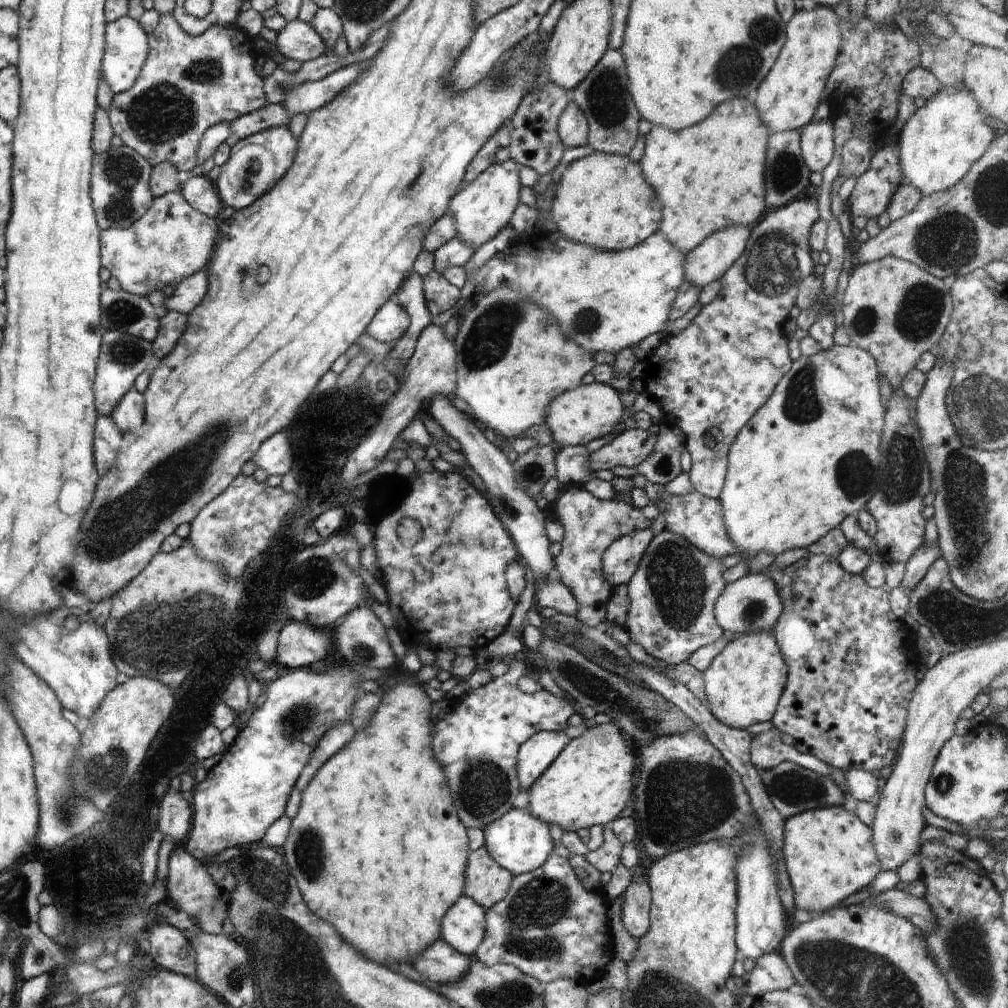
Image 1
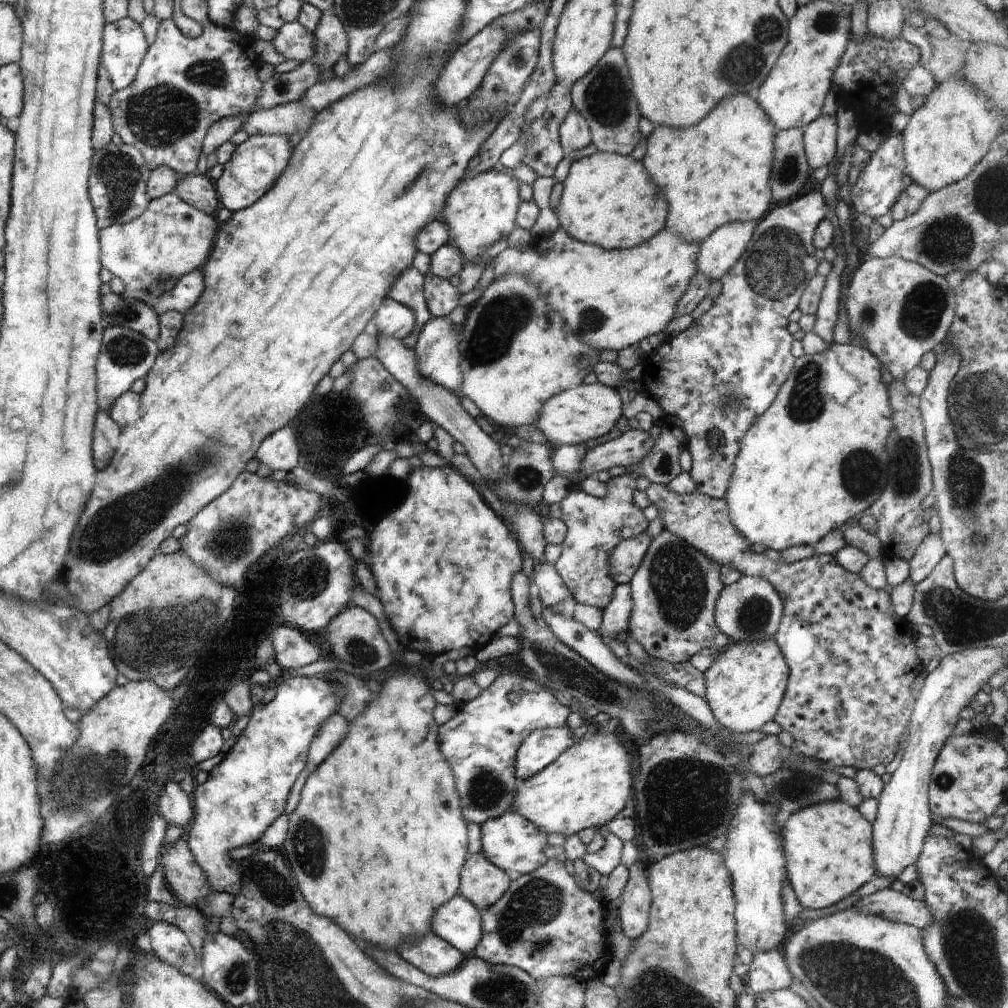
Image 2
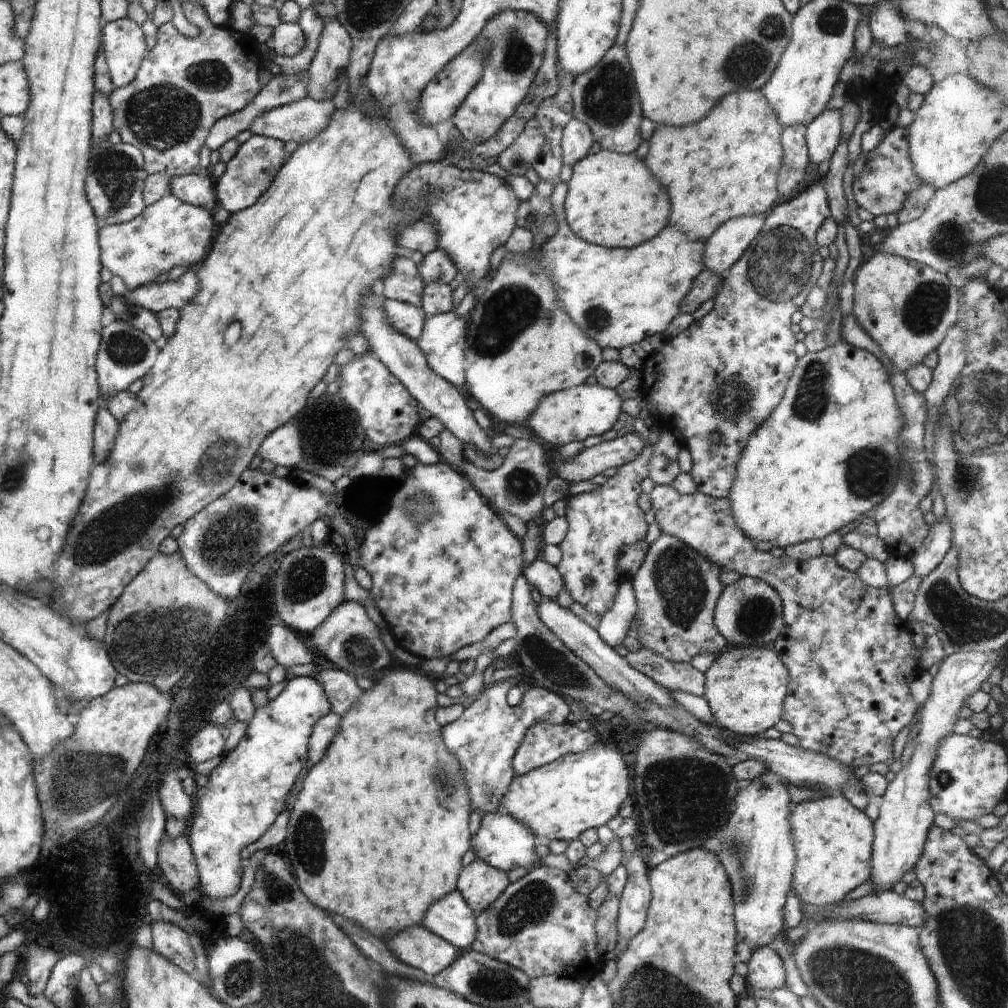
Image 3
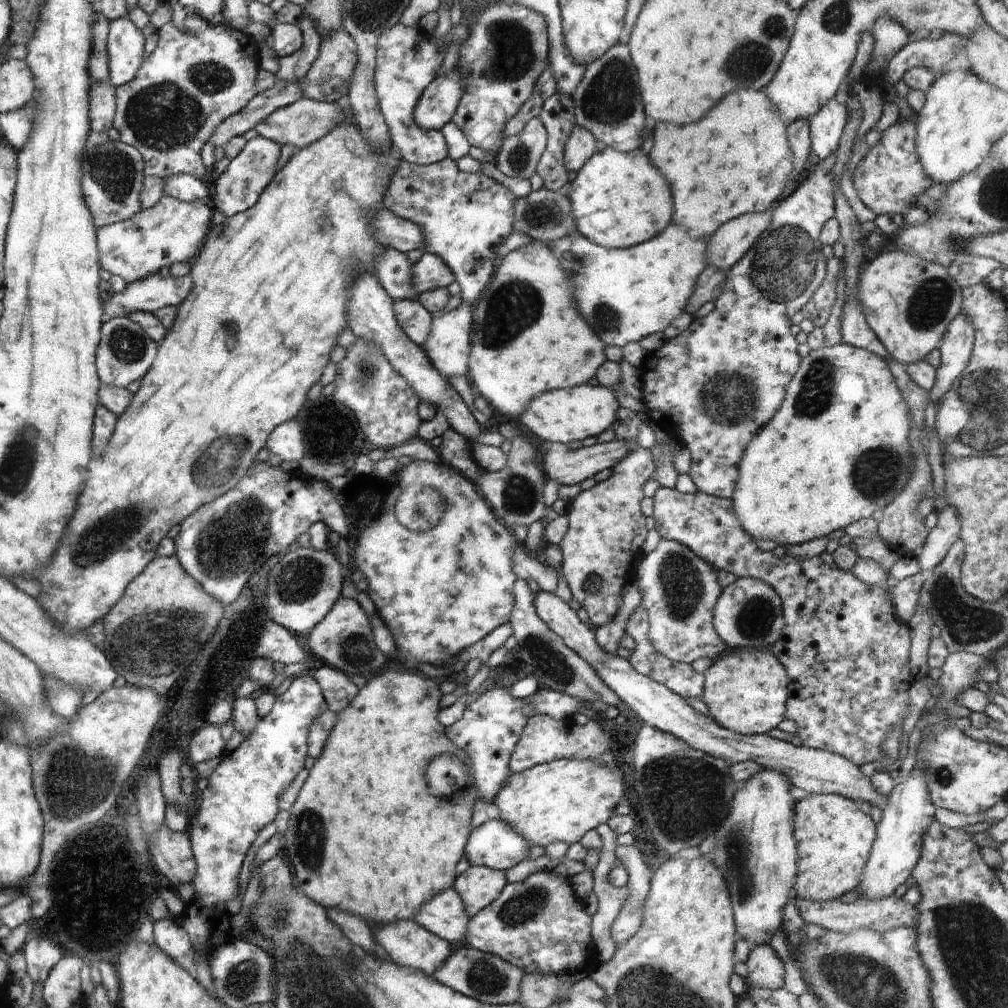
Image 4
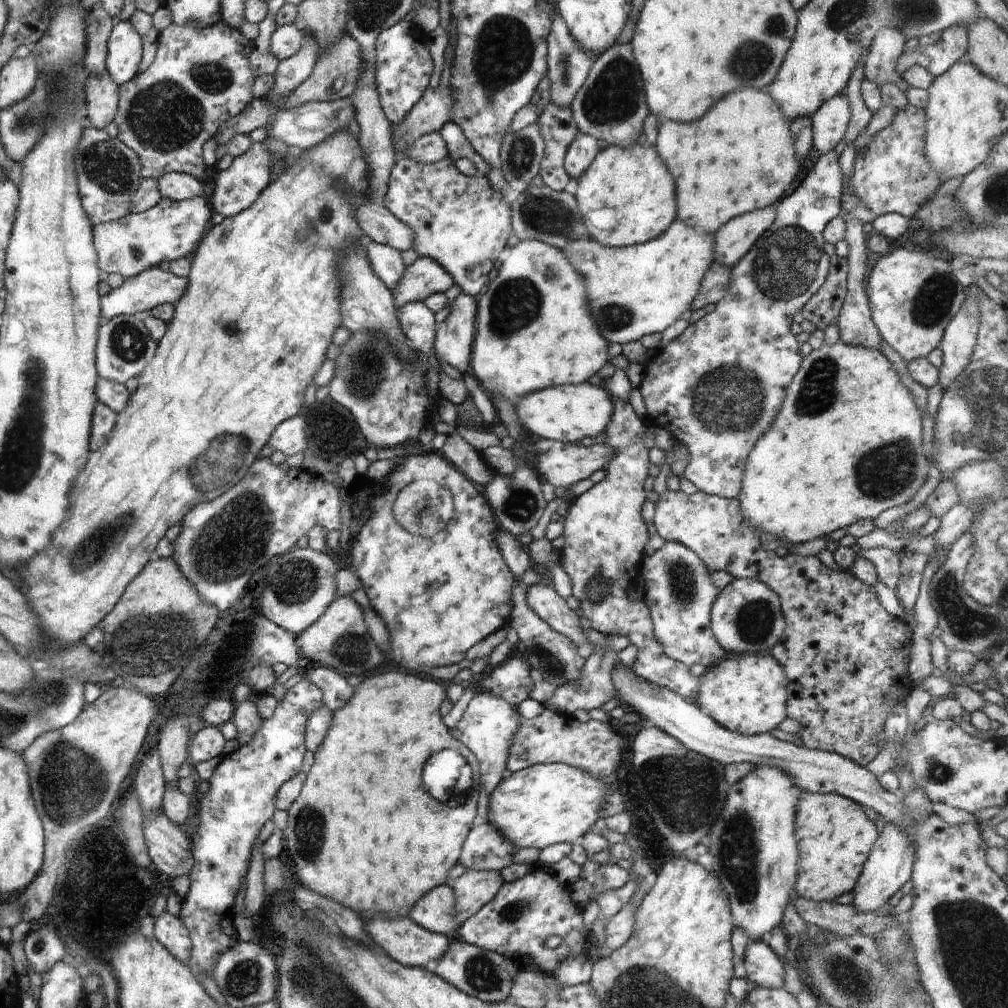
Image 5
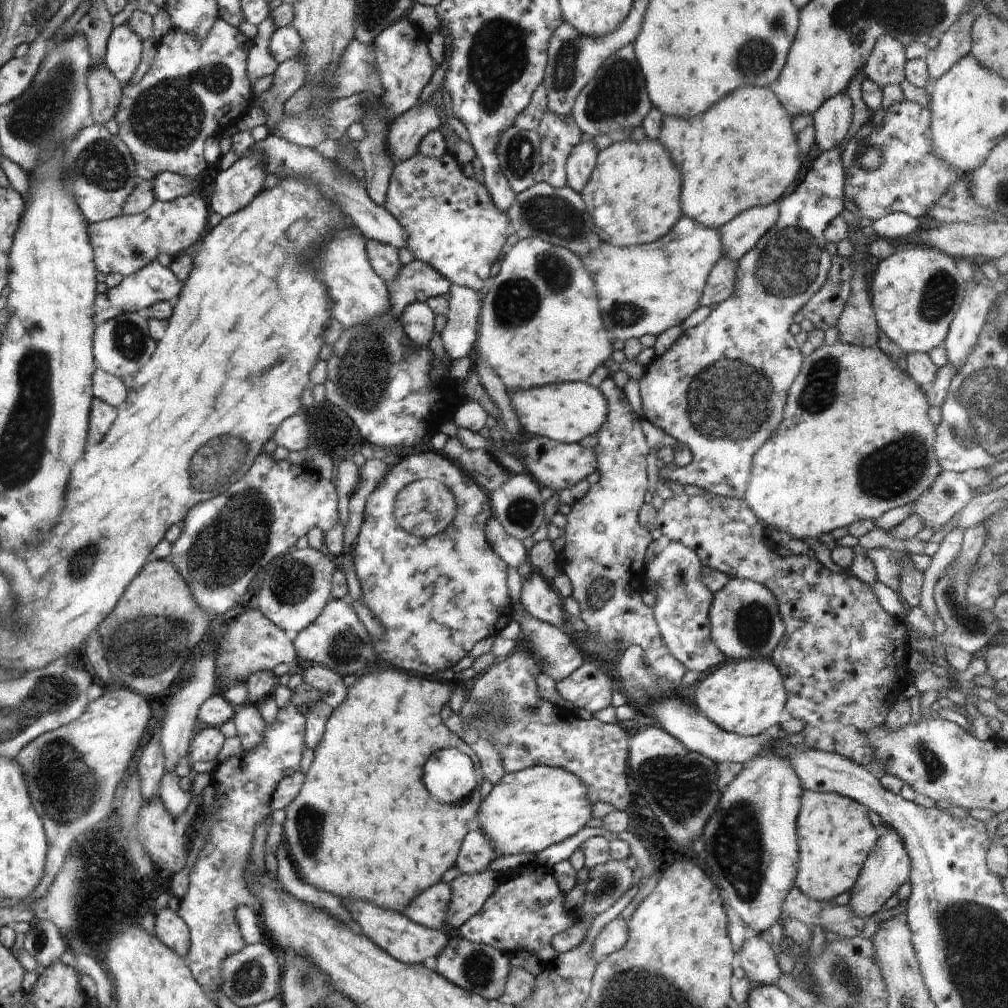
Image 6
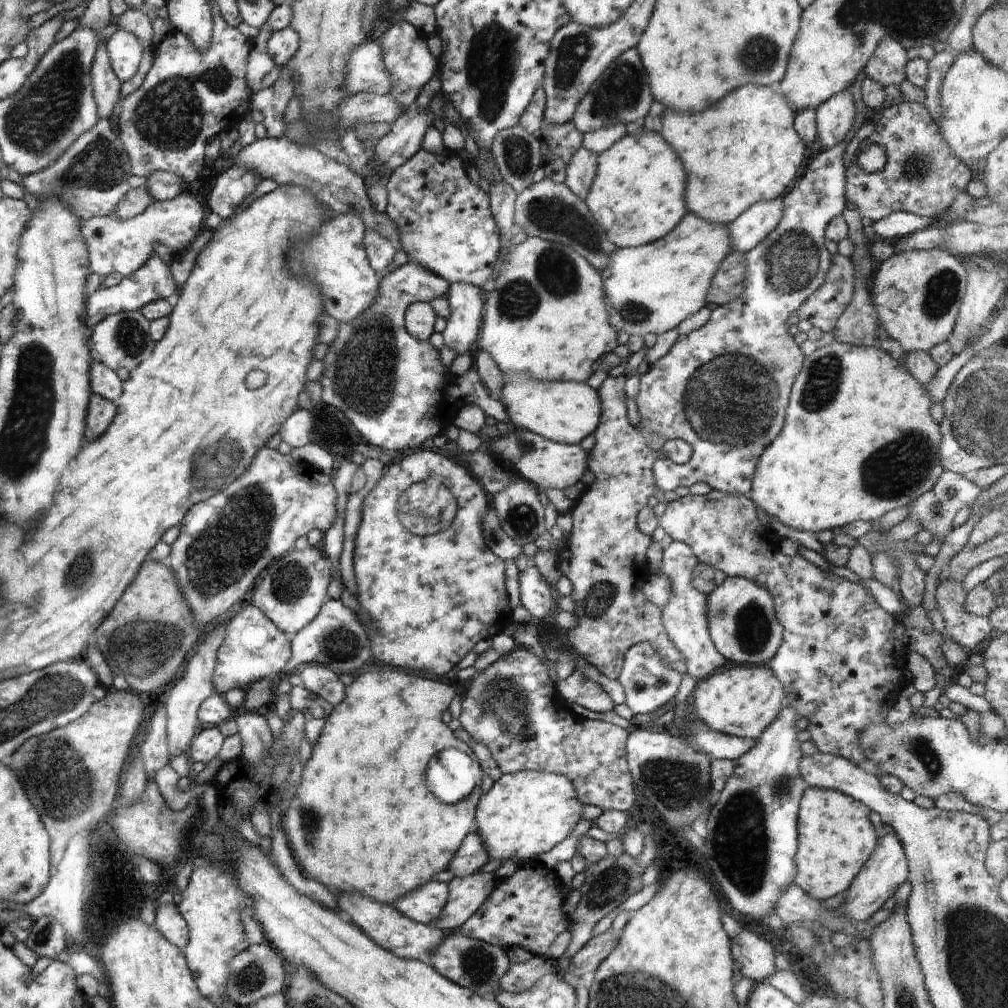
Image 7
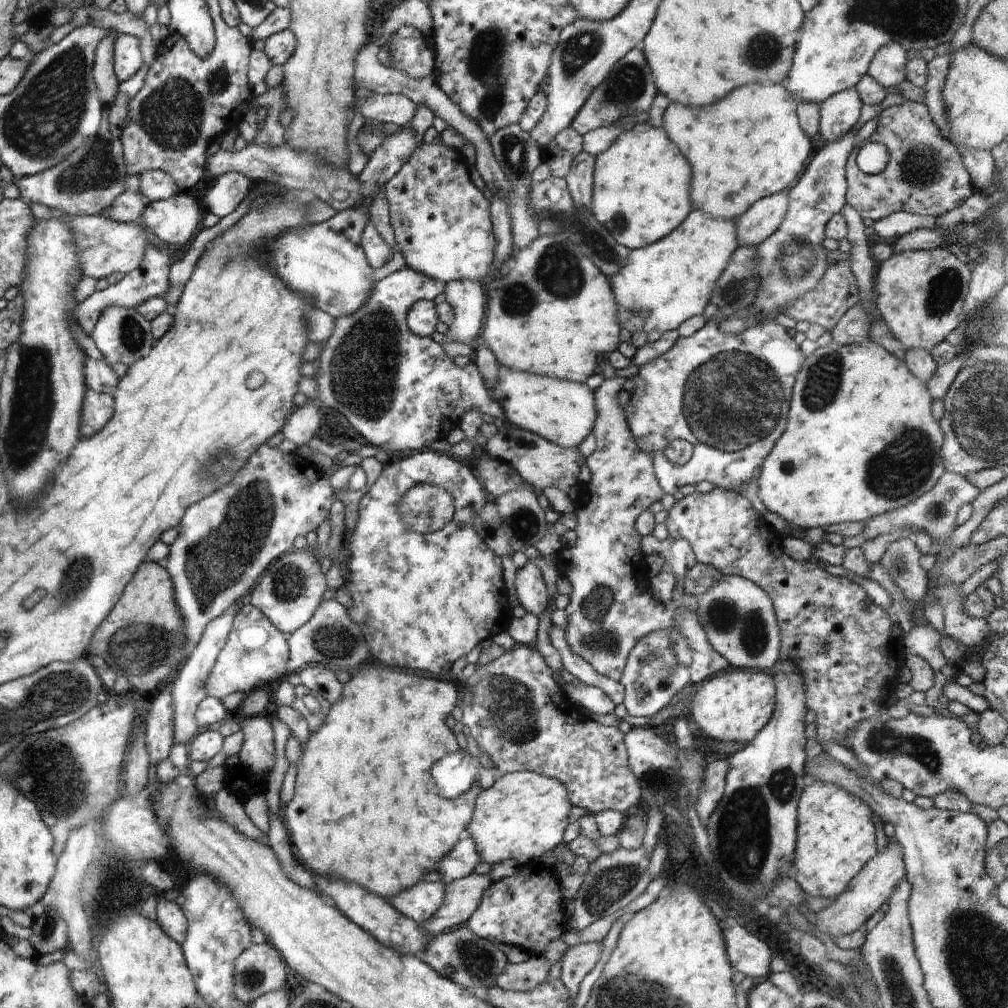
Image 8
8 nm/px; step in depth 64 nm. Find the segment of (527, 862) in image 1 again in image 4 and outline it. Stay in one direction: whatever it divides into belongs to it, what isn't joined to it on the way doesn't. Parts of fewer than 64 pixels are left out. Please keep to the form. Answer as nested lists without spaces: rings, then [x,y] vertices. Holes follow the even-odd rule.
[[[490,818],[470,832],[464,857],[472,866],[505,871],[527,858],[530,847],[504,820]]]

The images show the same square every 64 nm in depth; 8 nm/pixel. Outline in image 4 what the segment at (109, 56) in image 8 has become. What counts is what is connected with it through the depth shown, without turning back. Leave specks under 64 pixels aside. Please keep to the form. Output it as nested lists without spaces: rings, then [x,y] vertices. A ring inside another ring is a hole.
[[[94,84],[88,94],[88,114],[92,112],[91,130],[106,133],[113,126],[116,112],[116,87],[112,84]]]

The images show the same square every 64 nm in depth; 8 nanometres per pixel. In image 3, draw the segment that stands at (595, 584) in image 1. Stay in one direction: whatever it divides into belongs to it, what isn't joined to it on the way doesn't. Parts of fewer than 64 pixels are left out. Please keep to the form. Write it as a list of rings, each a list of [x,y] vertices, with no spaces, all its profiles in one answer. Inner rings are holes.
[[[653,443],[642,448],[642,452],[632,462],[622,464],[617,470],[618,474],[608,478],[604,484],[598,485],[594,492],[565,498],[565,517],[568,528],[564,540],[559,544],[562,558],[555,567],[560,572],[573,602],[582,604],[586,610],[601,618],[614,606],[614,597],[618,592],[618,586],[623,581],[623,573],[618,570],[618,558],[622,556],[628,546],[642,542],[646,538],[648,524],[644,519],[644,514],[639,509],[638,497],[642,494],[641,482],[648,478],[648,464],[650,464],[652,452],[654,452]]]

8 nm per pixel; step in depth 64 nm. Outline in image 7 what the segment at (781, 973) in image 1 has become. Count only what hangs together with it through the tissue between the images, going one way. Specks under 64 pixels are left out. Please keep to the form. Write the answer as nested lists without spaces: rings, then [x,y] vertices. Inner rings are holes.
[[[743,927],[731,941],[734,969],[740,970],[743,976],[753,980],[755,985],[767,981],[776,972],[776,953],[764,938]]]

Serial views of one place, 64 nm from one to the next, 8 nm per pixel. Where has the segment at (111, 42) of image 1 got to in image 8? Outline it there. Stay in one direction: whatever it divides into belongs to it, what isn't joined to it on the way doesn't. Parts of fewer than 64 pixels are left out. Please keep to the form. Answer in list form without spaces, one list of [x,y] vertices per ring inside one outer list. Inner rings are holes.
[[[116,33],[114,40],[114,68],[118,82],[132,78],[142,66],[139,40],[135,36]]]

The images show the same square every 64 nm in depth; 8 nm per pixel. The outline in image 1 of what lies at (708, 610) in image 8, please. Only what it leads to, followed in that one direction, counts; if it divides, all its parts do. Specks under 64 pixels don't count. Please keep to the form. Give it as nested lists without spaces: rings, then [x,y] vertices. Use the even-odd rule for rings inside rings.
[[[747,572],[742,578],[727,583],[715,602],[715,617],[718,626],[731,637],[741,634],[772,633],[774,624],[783,611],[782,601],[774,580],[762,573]]]

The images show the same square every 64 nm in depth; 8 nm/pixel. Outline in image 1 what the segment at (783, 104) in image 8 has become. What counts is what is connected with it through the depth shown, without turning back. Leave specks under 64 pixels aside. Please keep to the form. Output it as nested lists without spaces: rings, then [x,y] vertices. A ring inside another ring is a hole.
[[[746,97],[731,98],[719,104],[704,120],[680,132],[653,125],[645,136],[644,155],[639,164],[644,180],[650,184],[662,204],[662,222],[658,231],[676,248],[689,251],[722,228],[752,228],[768,212],[764,202],[764,158],[771,133],[770,126],[760,120],[756,106]]]

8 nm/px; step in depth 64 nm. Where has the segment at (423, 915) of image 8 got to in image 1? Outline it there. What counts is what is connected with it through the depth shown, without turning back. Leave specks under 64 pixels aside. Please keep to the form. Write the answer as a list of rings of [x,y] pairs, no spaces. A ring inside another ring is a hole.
[[[460,896],[440,920],[440,938],[464,956],[473,958],[484,938],[484,914],[485,910],[472,898]]]

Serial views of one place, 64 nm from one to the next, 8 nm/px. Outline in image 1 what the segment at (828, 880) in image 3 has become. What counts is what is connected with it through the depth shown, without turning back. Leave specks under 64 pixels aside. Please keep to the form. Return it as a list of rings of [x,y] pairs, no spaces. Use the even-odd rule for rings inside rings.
[[[842,804],[785,819],[783,857],[796,909],[808,912],[824,912],[838,906],[848,896],[868,887],[881,871],[872,829]]]

